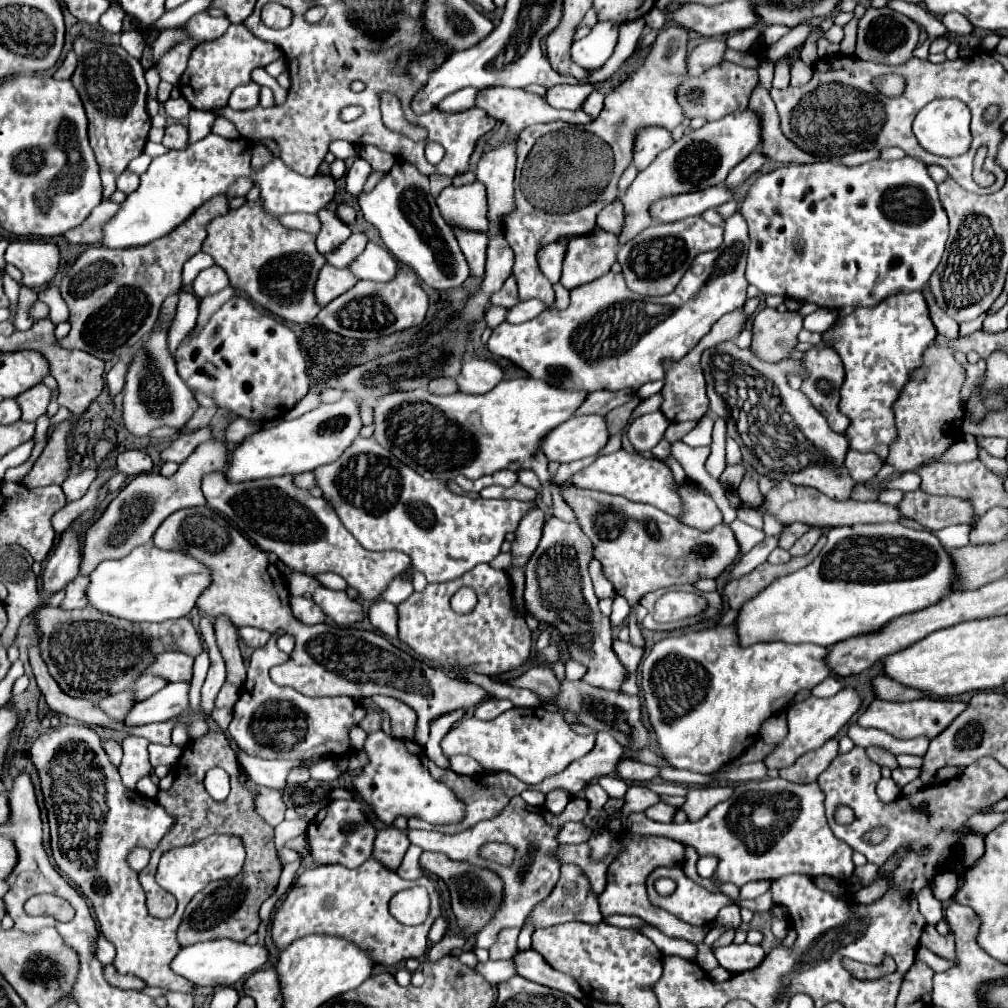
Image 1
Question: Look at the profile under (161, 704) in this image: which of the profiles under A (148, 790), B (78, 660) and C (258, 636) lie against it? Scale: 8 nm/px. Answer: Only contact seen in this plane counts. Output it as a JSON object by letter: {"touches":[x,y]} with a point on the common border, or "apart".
{"A":"apart","B":{"touches":[146,698]},"C":"apart"}

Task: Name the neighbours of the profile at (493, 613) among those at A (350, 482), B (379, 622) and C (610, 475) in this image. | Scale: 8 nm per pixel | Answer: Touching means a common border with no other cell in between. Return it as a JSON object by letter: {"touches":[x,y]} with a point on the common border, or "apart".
{"A":{"touches":[460,576]},"B":{"touches":[397,622]},"C":"apart"}

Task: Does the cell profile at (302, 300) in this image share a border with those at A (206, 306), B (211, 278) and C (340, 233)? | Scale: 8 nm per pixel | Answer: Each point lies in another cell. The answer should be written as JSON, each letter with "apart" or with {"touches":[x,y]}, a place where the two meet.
{"A":{"touches":[234,287]},"B":{"touches":[225,272]},"C":{"touches":[317,247]}}

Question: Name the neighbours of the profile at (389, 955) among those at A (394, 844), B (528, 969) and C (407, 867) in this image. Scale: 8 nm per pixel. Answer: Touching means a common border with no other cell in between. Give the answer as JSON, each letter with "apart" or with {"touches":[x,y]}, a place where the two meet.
{"A":{"touches":[384,865]},"B":"apart","C":{"touches":[408,879]}}

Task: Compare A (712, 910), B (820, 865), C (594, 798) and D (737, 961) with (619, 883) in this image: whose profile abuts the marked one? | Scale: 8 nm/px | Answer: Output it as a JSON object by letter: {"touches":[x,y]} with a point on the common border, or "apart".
{"A":{"touches":[664,908]},"B":{"touches":[656,835]},"C":"apart","D":{"touches":[714,955]}}

